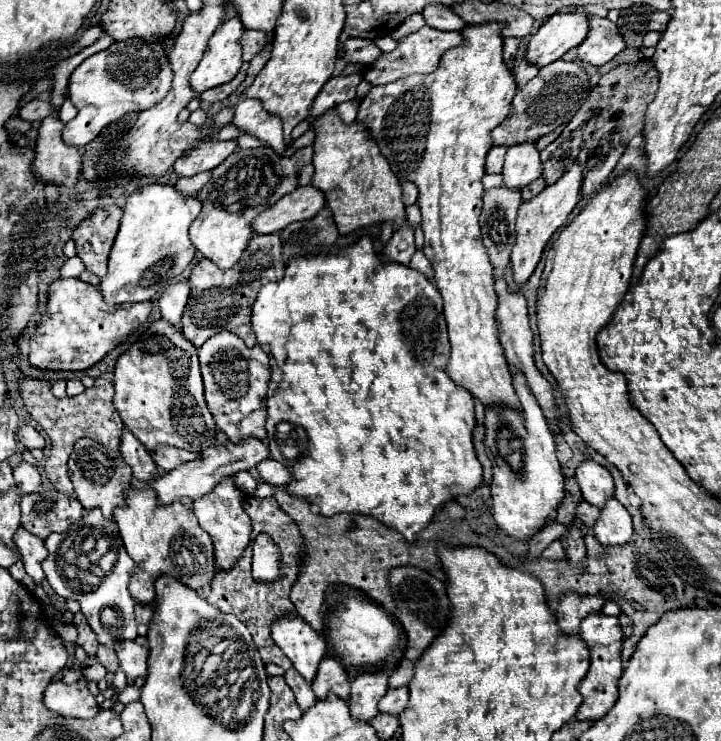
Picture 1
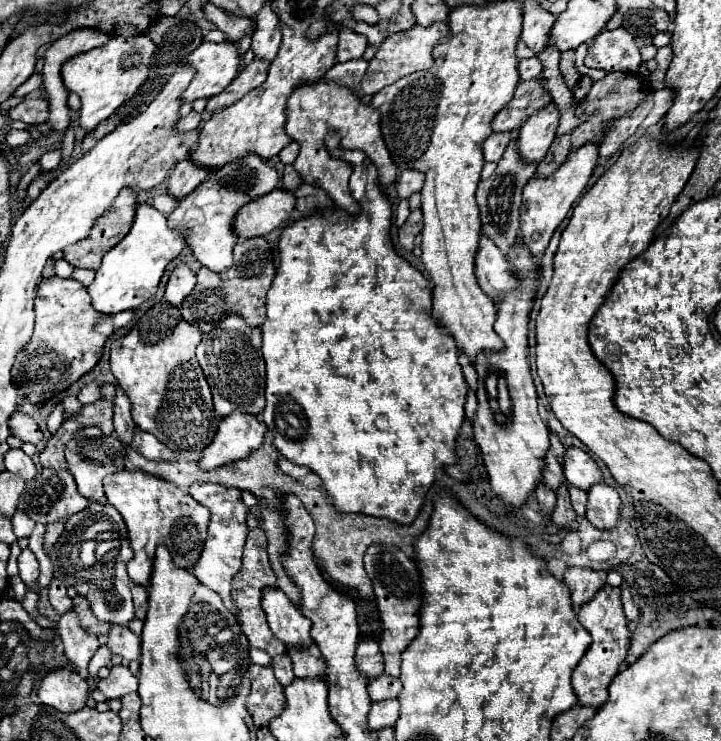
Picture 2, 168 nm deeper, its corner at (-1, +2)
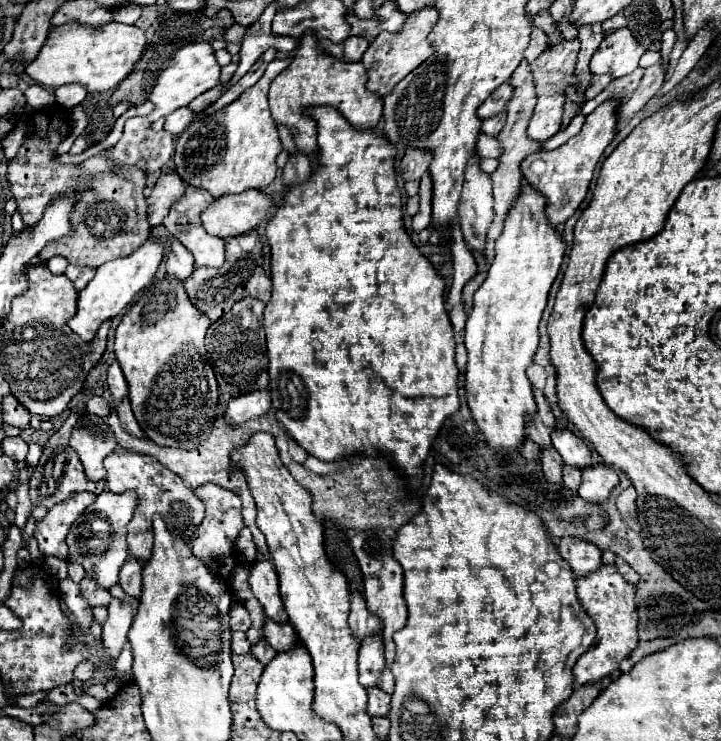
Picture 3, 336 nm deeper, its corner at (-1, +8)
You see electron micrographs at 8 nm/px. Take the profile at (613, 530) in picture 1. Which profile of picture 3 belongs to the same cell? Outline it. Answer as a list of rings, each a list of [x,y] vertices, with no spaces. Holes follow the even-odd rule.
[[[605,465],[587,467],[583,469],[581,499],[591,501],[591,503],[605,503],[617,483],[619,483],[619,477],[613,469]]]

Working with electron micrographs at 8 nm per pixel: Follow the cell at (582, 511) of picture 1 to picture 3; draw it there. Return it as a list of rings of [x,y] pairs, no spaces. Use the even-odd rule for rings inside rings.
[[[565,465],[565,467],[563,467],[563,481],[565,481],[565,485],[567,485],[569,491],[577,493],[577,489],[579,489],[579,485],[581,485],[581,471]]]

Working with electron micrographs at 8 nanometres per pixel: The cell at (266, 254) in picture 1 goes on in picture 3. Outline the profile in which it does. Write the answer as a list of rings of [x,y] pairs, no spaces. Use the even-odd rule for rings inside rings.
[[[251,231],[239,237],[231,237],[227,241],[225,265],[219,269],[199,267],[183,285],[185,285],[185,291],[189,293],[191,303],[201,313],[205,313],[211,321],[217,321],[219,317],[223,317],[231,309],[231,305],[243,297],[255,297],[267,303],[271,297],[271,279],[263,271],[263,249],[257,233]]]

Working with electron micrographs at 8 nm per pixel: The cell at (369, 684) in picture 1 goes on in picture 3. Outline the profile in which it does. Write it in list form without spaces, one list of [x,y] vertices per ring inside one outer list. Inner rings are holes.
[[[351,593],[351,617],[349,617],[349,625],[351,625],[353,637],[357,637],[359,641],[379,633],[379,629],[381,629],[379,619],[367,611],[365,601],[363,601],[363,597],[359,593]]]

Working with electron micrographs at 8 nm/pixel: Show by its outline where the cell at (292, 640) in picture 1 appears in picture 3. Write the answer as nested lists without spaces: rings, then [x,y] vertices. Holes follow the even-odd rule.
[[[259,559],[257,565],[251,567],[249,573],[249,585],[253,589],[253,595],[259,599],[259,603],[265,609],[265,615],[277,623],[289,623],[289,619],[283,615],[283,603],[279,595],[279,579],[273,563]]]

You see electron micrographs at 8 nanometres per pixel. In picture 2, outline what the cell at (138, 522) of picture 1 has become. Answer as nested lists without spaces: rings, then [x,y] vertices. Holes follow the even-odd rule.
[[[119,471],[119,473],[107,475],[103,481],[103,487],[105,487],[107,501],[115,509],[119,509],[129,529],[129,541],[135,555],[127,563],[127,573],[135,583],[149,585],[155,547],[159,543],[163,543],[171,551],[173,561],[179,567],[191,569],[195,565],[207,537],[209,509],[205,505],[197,503],[181,487],[143,471]]]

